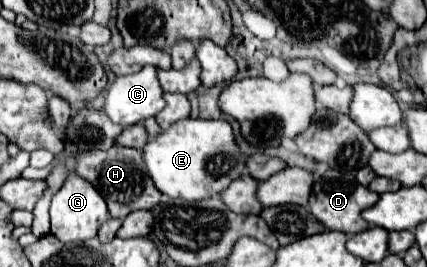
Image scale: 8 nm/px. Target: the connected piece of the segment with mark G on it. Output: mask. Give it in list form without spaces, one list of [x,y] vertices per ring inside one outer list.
[[[70,170],[62,188],[52,196],[50,204],[50,232],[62,242],[84,242],[94,238],[100,226],[108,220],[108,208],[98,190],[84,178],[80,178],[74,170]]]

